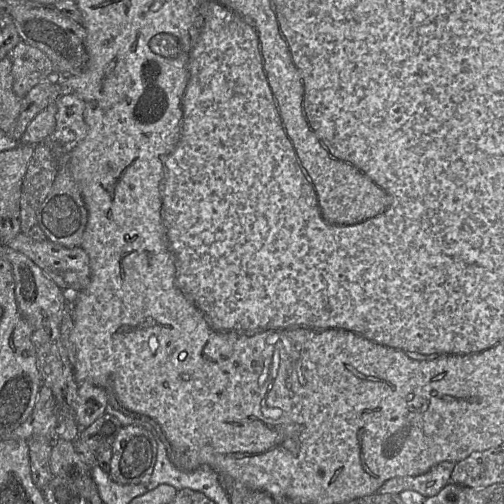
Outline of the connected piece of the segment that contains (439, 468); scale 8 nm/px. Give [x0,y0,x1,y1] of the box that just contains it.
[377,461,454,498]

